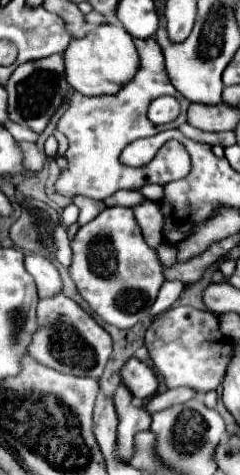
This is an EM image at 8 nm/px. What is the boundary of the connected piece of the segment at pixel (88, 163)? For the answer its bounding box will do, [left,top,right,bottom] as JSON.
[55,39,191,199]

